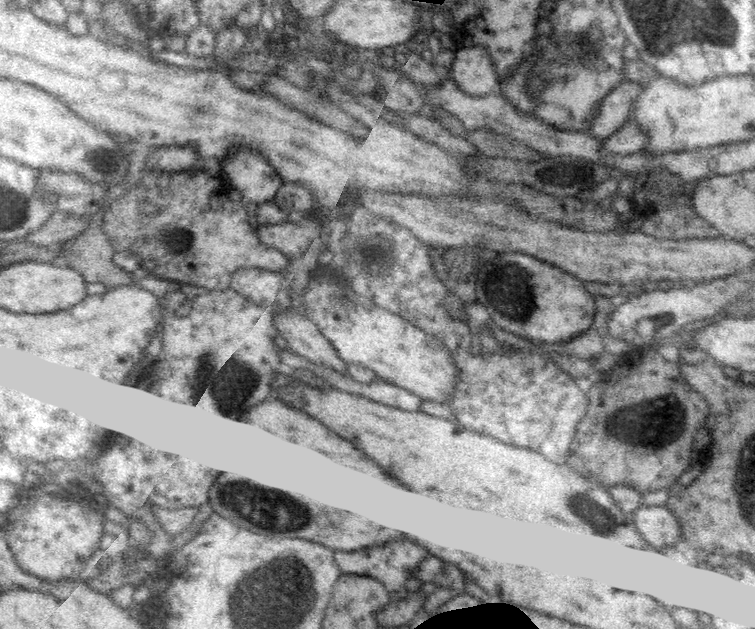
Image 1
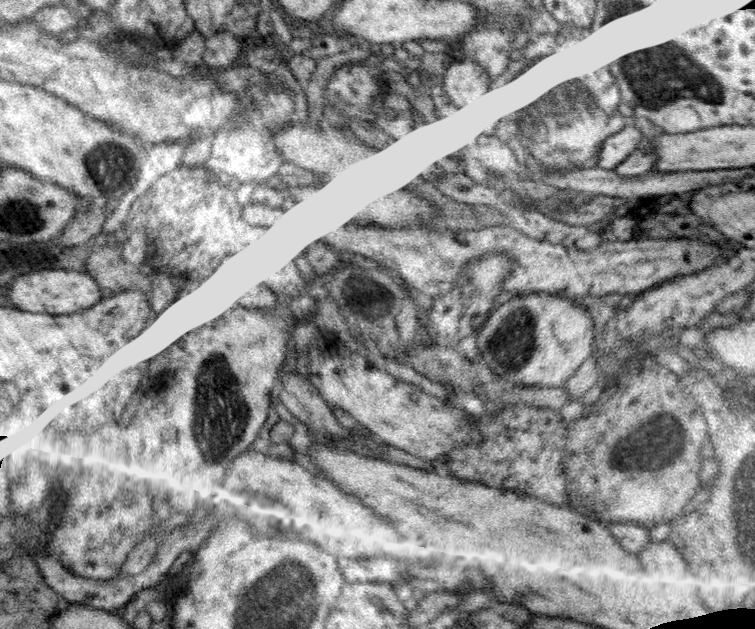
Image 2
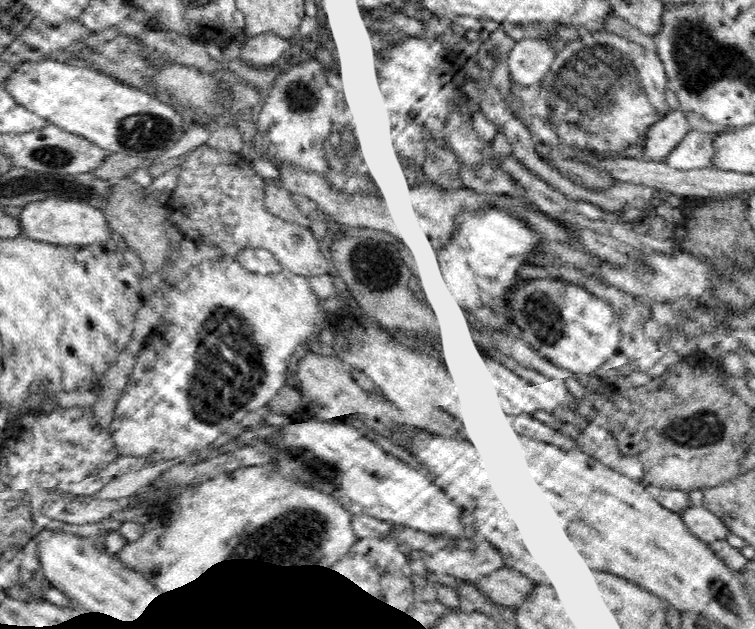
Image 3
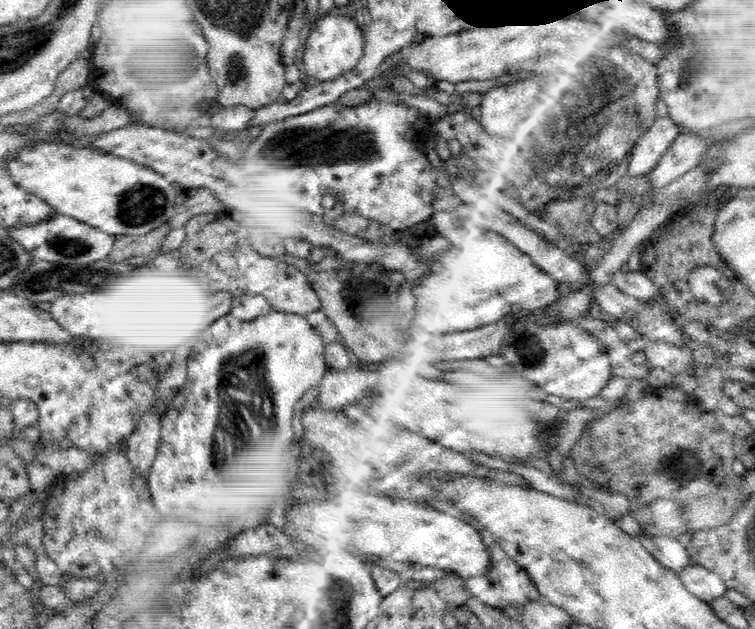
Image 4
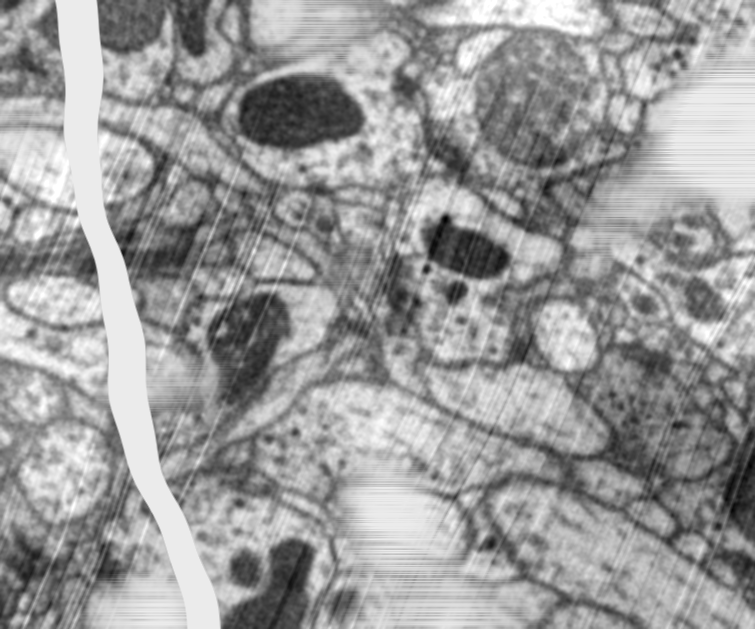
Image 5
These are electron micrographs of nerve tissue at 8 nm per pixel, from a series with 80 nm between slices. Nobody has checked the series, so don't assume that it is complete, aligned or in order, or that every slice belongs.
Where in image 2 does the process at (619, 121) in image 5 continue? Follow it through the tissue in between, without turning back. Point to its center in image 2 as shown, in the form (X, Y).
(616, 149)

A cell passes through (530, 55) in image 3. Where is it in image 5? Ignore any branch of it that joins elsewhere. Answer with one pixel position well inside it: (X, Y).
(472, 52)

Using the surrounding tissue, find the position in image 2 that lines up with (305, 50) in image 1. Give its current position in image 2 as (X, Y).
(298, 45)

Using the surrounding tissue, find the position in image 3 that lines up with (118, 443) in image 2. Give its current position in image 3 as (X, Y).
(96, 403)

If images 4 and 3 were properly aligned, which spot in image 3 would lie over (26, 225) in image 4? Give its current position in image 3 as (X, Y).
(28, 139)

